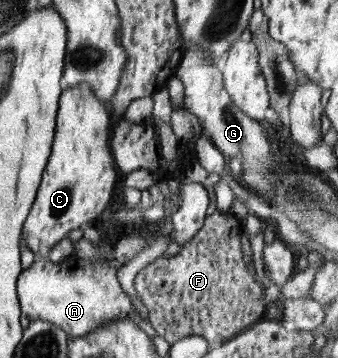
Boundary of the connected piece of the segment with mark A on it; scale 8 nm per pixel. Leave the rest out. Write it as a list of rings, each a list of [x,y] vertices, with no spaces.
[[[74,254],[60,263],[52,263],[48,258],[37,258],[29,268],[22,270],[17,278],[17,295],[21,312],[27,314],[30,321],[46,321],[55,324],[70,337],[84,336],[110,321],[130,317],[133,323],[153,339],[158,333],[152,328],[150,320],[140,317],[140,313],[132,305],[130,297],[124,292],[116,277],[117,270],[108,261],[80,259]]]

